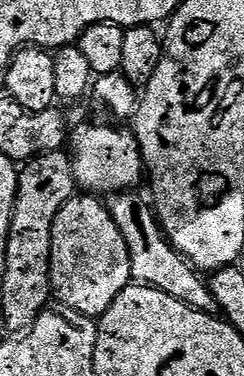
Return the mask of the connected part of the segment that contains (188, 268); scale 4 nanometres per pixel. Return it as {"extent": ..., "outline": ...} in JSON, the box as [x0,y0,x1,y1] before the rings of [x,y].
{"extent":[110,193,218,315],"outline":[[[120,193],[112,201],[110,210],[128,246],[133,280],[137,284],[158,289],[208,315],[216,315],[218,308],[207,282],[202,278],[201,272],[172,246],[158,222],[157,212],[151,206],[148,208],[136,193]]]}

